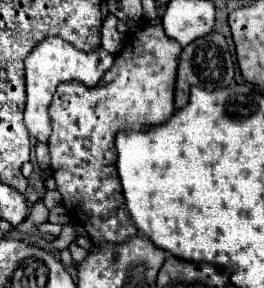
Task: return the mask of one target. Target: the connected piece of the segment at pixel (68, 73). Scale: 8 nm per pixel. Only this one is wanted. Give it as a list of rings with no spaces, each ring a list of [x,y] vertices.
[[[46,38],[42,40],[24,60],[26,64],[26,108],[24,108],[24,124],[28,132],[38,142],[48,142],[52,118],[48,114],[52,96],[62,82],[80,82],[88,88],[94,88],[104,72],[112,66],[114,56],[108,54],[104,48],[96,48],[94,52],[80,52],[72,44],[64,42],[62,38]]]

